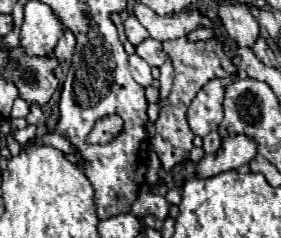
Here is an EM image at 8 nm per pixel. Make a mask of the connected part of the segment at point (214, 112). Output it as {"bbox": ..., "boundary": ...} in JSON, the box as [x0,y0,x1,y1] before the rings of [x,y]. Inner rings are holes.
{"bbox":[188,71,246,137],"boundary":[[[238,71],[230,77],[224,77],[224,79],[216,77],[216,79],[210,79],[198,91],[198,95],[194,97],[194,101],[188,107],[188,125],[196,135],[206,137],[210,131],[218,129],[218,125],[224,117],[224,107],[222,107],[224,93],[226,93],[224,89],[242,77],[246,77],[242,71]]]}

